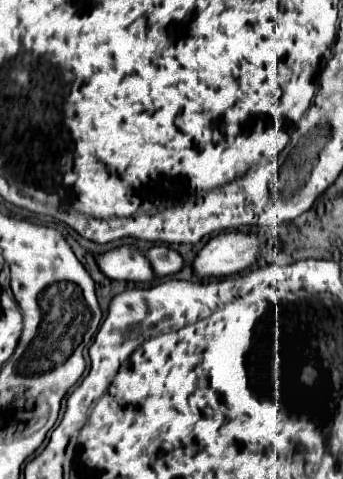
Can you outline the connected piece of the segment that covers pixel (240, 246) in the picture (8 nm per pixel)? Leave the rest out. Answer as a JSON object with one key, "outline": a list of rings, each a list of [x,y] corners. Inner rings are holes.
{"outline":[[[220,233],[212,237],[192,261],[192,271],[198,279],[228,277],[244,271],[258,259],[264,239],[248,233]]]}

